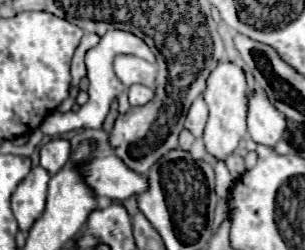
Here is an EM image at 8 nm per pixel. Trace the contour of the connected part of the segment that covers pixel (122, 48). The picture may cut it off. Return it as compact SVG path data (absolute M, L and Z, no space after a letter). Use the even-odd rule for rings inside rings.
M113 29L113 31L107 31L101 41L97 43L97 47L91 47L87 53L85 53L85 65L87 65L87 79L89 79L89 101L79 107L79 111L75 111L73 115L65 115L65 113L57 113L53 111L43 123L41 123L41 131L45 135L59 135L59 133L67 133L67 131L73 131L73 129L101 129L107 113L109 113L109 107L113 103L113 99L123 91L121 82L113 71L113 59L121 53L129 53L129 55L137 55L137 57L143 57L151 63L155 63L155 55L151 53L151 49L147 47L147 43L143 39L139 39L137 35L129 33L129 31L121 31L121 29Z

